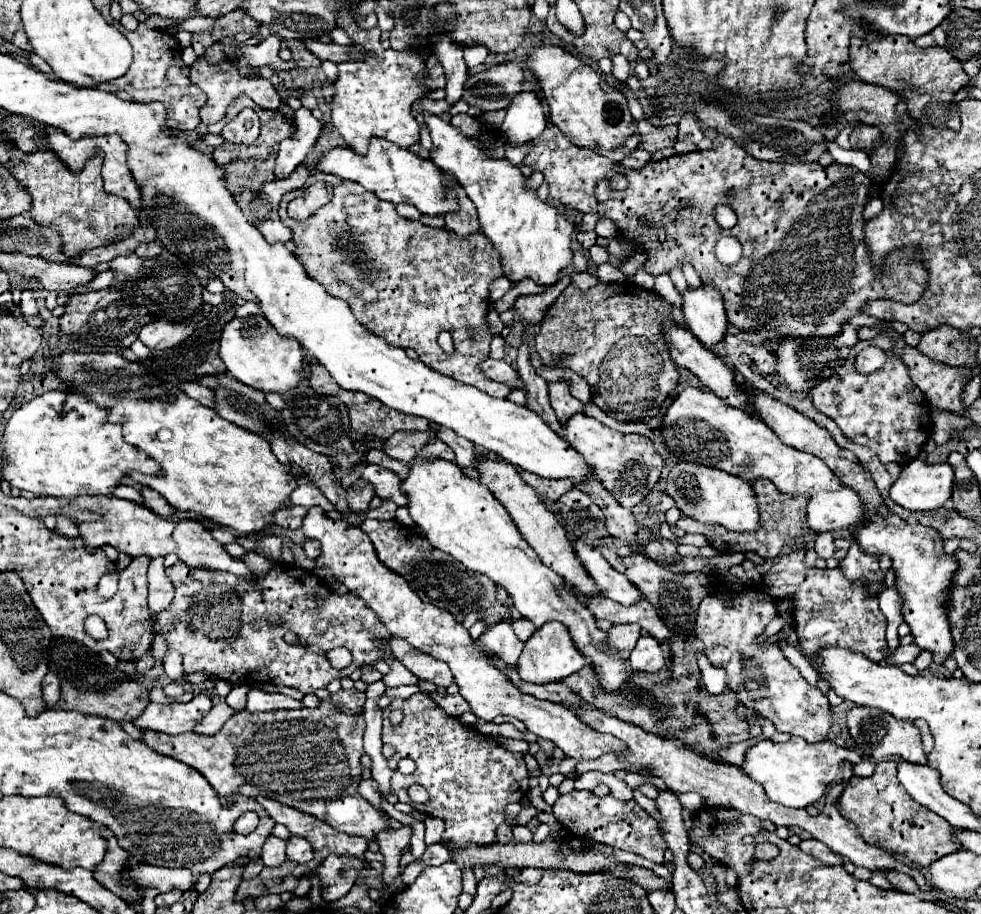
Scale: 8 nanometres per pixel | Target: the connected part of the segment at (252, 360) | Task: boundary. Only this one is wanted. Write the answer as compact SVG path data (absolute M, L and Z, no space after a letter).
M263 315L235 317L221 333L219 357L227 367L227 373L241 383L265 391L265 393L287 393L293 391L303 375L303 349L297 341L281 337Z

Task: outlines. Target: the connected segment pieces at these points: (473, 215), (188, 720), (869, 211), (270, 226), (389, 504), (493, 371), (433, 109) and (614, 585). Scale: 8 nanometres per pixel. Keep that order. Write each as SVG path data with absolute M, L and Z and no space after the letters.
M443 173L443 185L447 185L447 189L451 189L457 195L459 201L459 209L455 213L447 213L445 215L445 227L461 237L467 237L471 233L479 231L479 221L477 221L477 209L471 203L471 199L467 197L465 189L459 187L459 183L451 177L447 177Z
M205 693L195 695L189 703L149 703L149 707L133 721L139 729L153 729L169 735L193 731L195 725L211 711L213 699Z
M873 197L873 199L869 199L869 203L867 203L865 209L863 209L863 217L865 217L865 219L873 219L873 217L877 217L881 211L883 211L883 201L881 201L879 197Z
M301 165L301 171L293 171L291 177L283 181L277 179L269 183L267 189L263 189L261 193L253 193L251 199L247 197L243 201L241 207L243 207L247 221L255 225L269 243L277 243L277 241L285 243L291 239L291 231L279 221L277 209L279 209L279 201L283 193L297 189L297 185L303 185L305 179L307 179L307 167Z
M383 501L381 507L367 511L365 517L371 517L371 519L393 519L395 517L395 509L397 509L397 505L393 501Z
M487 357L485 361L479 363L479 369L483 371L483 375L485 375L487 379L507 383L507 385L511 385L513 389L523 389L523 383L521 383L517 371L515 371L509 363L505 363L505 361L495 361L495 359L489 359L489 357Z
M423 99L423 105L425 105L425 111L427 113L433 113L433 115L441 115L443 107L447 107L443 113L449 113L451 105L447 101L431 101L431 99Z
M575 541L573 547L575 547L579 561L589 571L589 575L595 579L597 587L607 599L613 599L621 605L635 605L635 601L643 599L643 593L639 593L639 589L635 589L635 585L631 585L631 581L623 573L615 571L603 559L603 555L595 551L591 545L583 541Z

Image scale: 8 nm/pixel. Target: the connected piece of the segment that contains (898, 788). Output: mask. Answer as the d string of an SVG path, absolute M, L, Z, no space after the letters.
M881 761L871 777L851 777L835 805L843 817L857 825L869 845L879 845L879 849L887 849L915 867L929 867L935 859L957 851L959 843L951 841L951 825L937 813L931 813L931 809L915 803L895 775L895 761Z

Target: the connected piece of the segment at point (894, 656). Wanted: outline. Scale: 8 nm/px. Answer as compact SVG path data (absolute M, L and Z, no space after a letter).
M913 643L913 645L899 645L893 653L889 653L883 661L889 665L897 665L901 667L903 663L913 663L915 657L921 653L921 649Z

